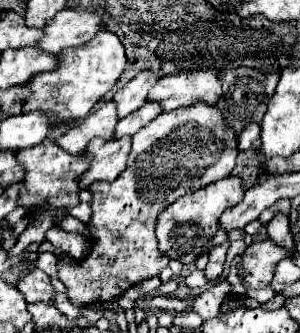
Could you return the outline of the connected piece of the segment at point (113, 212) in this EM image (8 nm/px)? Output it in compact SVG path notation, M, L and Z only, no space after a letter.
M203 102L185 110L159 114L141 128L133 136L127 168L121 178L89 186L89 192L93 194L91 220L85 224L89 230L87 238L91 240L89 252L73 262L65 260L65 252L53 248L51 242L39 246L39 254L49 250L57 256L57 276L65 284L67 298L79 308L111 302L131 286L157 276L169 264L169 256L157 248L157 216L177 198L227 178L235 168L237 154L235 132L225 126L217 106Z

